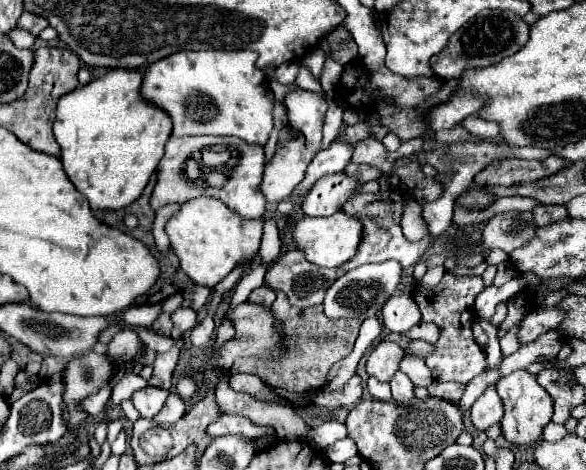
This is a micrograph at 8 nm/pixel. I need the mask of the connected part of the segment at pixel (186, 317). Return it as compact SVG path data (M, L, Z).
M179 308L172 314L174 324L173 338L180 338L188 330L192 330L197 324L197 313L191 308Z

